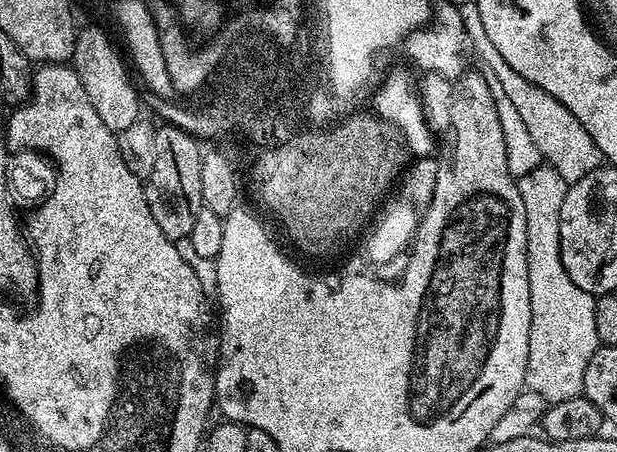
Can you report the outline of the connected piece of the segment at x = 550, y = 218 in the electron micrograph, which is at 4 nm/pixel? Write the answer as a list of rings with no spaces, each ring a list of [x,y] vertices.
[[[547,162],[541,163],[539,168],[530,170],[530,174],[516,180],[516,189],[522,198],[522,206],[526,210],[526,242],[524,253],[528,259],[528,281],[530,282],[530,350],[528,351],[528,365],[524,383],[527,391],[542,394],[546,402],[557,404],[566,398],[581,395],[584,387],[584,375],[590,358],[596,352],[600,339],[596,333],[596,301],[586,290],[578,290],[574,282],[566,274],[562,266],[560,253],[560,235],[558,222],[562,214],[562,202],[568,193],[569,181],[558,174]]]

